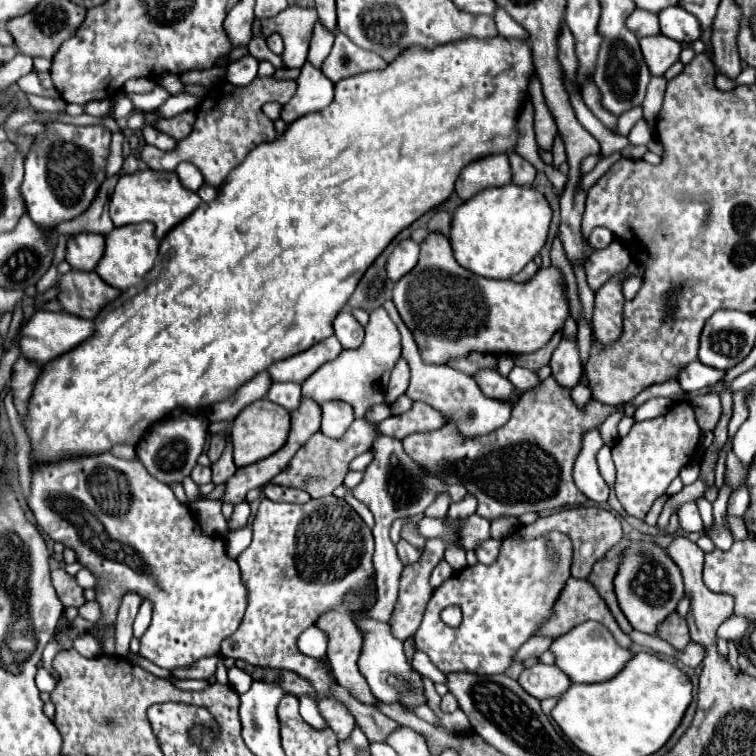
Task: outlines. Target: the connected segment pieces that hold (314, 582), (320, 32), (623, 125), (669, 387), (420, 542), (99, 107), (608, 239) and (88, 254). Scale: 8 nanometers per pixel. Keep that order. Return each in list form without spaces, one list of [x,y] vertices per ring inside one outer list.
[[[325,496],[305,506],[277,504],[263,498],[253,520],[253,542],[237,562],[249,604],[239,630],[223,640],[221,654],[241,658],[253,666],[293,670],[311,680],[321,696],[317,706],[323,718],[337,734],[339,744],[345,742],[355,728],[355,718],[341,702],[327,696],[335,680],[319,660],[297,650],[297,636],[315,624],[323,612],[339,606],[347,592],[365,592],[365,584],[373,574],[371,528],[343,498]]]
[[[317,20],[315,24],[315,30],[313,30],[313,38],[311,38],[311,48],[309,48],[309,56],[307,60],[313,64],[313,66],[321,66],[321,62],[325,60],[327,52],[331,50],[333,46],[333,38],[331,38],[331,30],[327,30],[321,20]]]
[[[641,106],[639,108],[633,108],[633,110],[629,110],[629,112],[625,112],[625,114],[619,116],[617,126],[615,126],[615,134],[627,136],[629,130],[635,126],[637,120],[641,120]]]
[[[667,380],[667,382],[663,382],[663,384],[653,384],[653,386],[645,388],[645,390],[633,400],[633,404],[635,404],[635,406],[641,406],[641,404],[647,402],[649,398],[655,398],[655,396],[673,398],[675,394],[681,394],[681,392],[683,392],[683,390],[681,390],[681,386],[677,384],[677,380]]]
[[[407,524],[407,526],[403,526],[403,530],[401,530],[401,538],[403,538],[403,540],[407,540],[407,542],[409,542],[411,546],[415,546],[417,550],[423,550],[425,540],[417,534],[415,526],[417,526],[417,524]]]
[[[110,100],[91,101],[85,106],[85,113],[94,117],[105,117],[110,110]]]
[[[595,228],[591,234],[589,234],[589,244],[593,248],[607,248],[609,244],[613,242],[613,234],[607,230],[607,228]]]
[[[81,232],[69,240],[65,260],[71,264],[73,270],[93,271],[105,252],[103,242],[105,242],[103,234]]]

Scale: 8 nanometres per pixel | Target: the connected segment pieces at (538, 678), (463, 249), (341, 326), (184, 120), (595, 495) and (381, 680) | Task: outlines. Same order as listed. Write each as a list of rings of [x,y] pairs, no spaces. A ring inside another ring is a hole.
[[[537,664],[533,668],[523,670],[523,674],[519,676],[519,684],[531,696],[535,696],[537,700],[543,700],[551,696],[561,696],[571,686],[571,680],[557,666]]]
[[[507,184],[479,192],[463,202],[451,224],[451,246],[455,260],[483,278],[509,280],[531,262],[547,242],[553,210],[547,198],[531,186]]]
[[[343,310],[335,318],[333,326],[335,326],[335,336],[339,338],[343,348],[357,348],[363,342],[365,328],[353,318],[353,314],[349,310]]]
[[[185,110],[173,118],[167,118],[167,120],[161,120],[155,128],[169,134],[171,138],[175,140],[183,140],[191,130],[193,130],[193,124],[195,124],[195,112],[193,110]]]
[[[597,428],[587,430],[583,436],[581,454],[579,454],[579,458],[575,462],[575,470],[573,470],[577,488],[593,502],[607,502],[607,496],[609,496],[609,486],[601,478],[599,468],[597,468],[597,458],[595,458],[597,452],[601,450],[601,446],[603,446],[603,440],[601,440],[599,430]]]
[[[363,610],[363,612],[355,618],[355,624],[357,624],[359,632],[363,634],[363,648],[361,648],[361,654],[359,654],[359,660],[357,660],[359,672],[365,676],[365,680],[367,680],[367,684],[369,684],[371,692],[373,692],[379,700],[383,700],[383,702],[387,702],[387,704],[389,704],[389,702],[397,702],[397,700],[399,700],[399,692],[387,684],[389,672],[391,672],[391,674],[397,674],[397,676],[401,676],[401,678],[405,678],[405,680],[409,680],[409,684],[415,686],[415,688],[423,686],[421,676],[415,674],[415,672],[411,670],[411,666],[407,664],[405,654],[403,654],[403,642],[397,640],[397,638],[391,634],[391,628],[389,628],[387,624],[379,622],[379,620],[373,620],[373,618],[365,616],[365,614],[367,614],[367,610]]]

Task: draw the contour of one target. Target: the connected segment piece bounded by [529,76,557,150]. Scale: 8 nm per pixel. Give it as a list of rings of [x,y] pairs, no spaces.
[[[537,76],[531,78],[531,100],[533,100],[533,128],[535,128],[535,138],[541,150],[551,150],[553,148],[553,140],[557,134],[557,126],[553,116],[547,110],[547,104],[543,100],[543,92],[541,92],[541,82]]]

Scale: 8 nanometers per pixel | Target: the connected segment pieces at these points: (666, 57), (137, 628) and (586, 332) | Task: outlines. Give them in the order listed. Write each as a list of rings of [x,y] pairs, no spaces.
[[[659,34],[659,36],[641,38],[641,50],[643,50],[643,58],[645,58],[651,74],[663,76],[663,72],[679,60],[681,44]]]
[[[143,600],[141,608],[139,608],[139,614],[135,618],[135,624],[133,624],[135,638],[141,638],[145,634],[145,630],[151,624],[151,614],[153,614],[153,604],[149,604],[149,600]]]
[[[581,318],[579,322],[579,334],[577,334],[577,344],[579,344],[579,352],[581,352],[581,364],[585,368],[589,352],[591,352],[591,330],[585,318]]]

